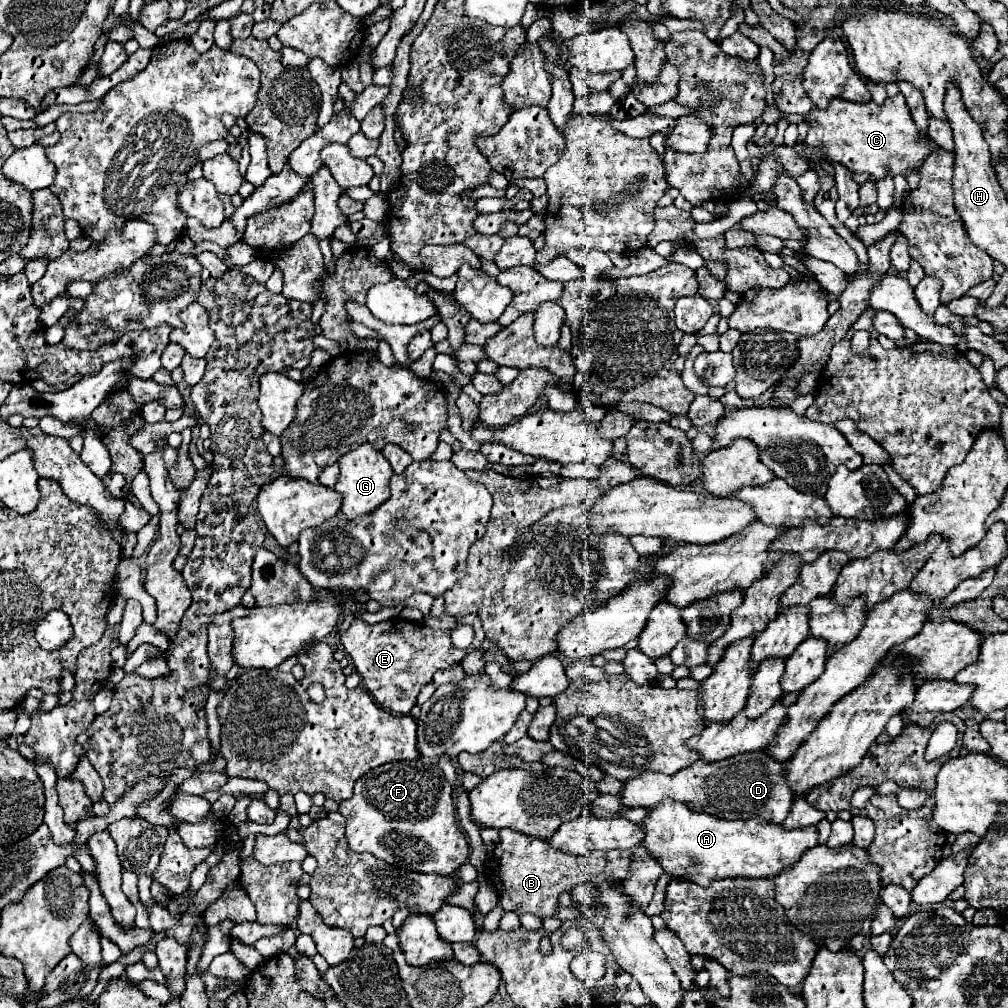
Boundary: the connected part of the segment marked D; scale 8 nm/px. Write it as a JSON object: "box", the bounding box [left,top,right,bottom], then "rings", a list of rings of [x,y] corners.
{"box":[621,752,795,824],"rings":[[[743,752],[719,762],[697,760],[689,768],[683,768],[671,776],[645,772],[643,776],[627,780],[621,796],[627,808],[655,808],[659,802],[669,798],[687,804],[691,810],[707,812],[725,820],[759,818],[775,824],[781,824],[787,818],[795,798],[785,776],[785,762],[771,760],[771,756],[765,752]]]}

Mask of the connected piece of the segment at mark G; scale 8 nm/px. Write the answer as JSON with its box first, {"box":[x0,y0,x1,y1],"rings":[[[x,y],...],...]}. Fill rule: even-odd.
{"box":[335,444,393,520],"rings":[[[361,444],[359,448],[347,452],[345,456],[339,458],[339,480],[335,484],[335,490],[343,496],[343,506],[341,510],[345,512],[347,520],[363,516],[367,512],[373,512],[383,500],[389,496],[389,478],[393,476],[391,466],[383,458],[383,454],[371,444]]]}

